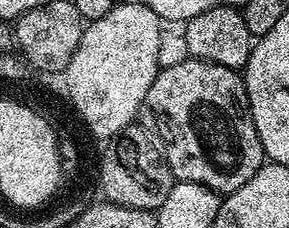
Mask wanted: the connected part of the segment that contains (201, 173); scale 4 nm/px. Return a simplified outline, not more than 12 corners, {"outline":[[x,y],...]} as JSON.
{"outline":[[162,68],[139,121],[176,180],[219,195],[267,161],[244,76]]}

